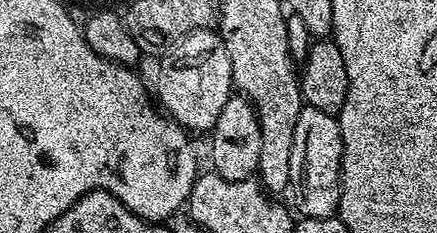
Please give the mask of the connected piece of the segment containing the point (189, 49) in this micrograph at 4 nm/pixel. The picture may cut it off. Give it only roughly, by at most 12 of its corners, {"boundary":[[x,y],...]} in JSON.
{"boundary":[[218,31],[162,53],[153,84],[162,111],[210,133],[233,95]]}

